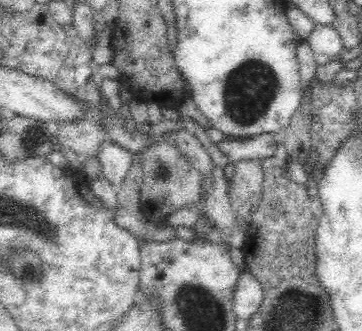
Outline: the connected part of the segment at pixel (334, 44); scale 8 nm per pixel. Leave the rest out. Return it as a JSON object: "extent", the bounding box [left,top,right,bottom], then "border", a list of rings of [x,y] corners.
{"extent":[306,24,343,64],"border":[[[314,24],[314,29],[306,38],[317,64],[325,64],[334,60],[343,51],[342,38],[332,25]]]}

